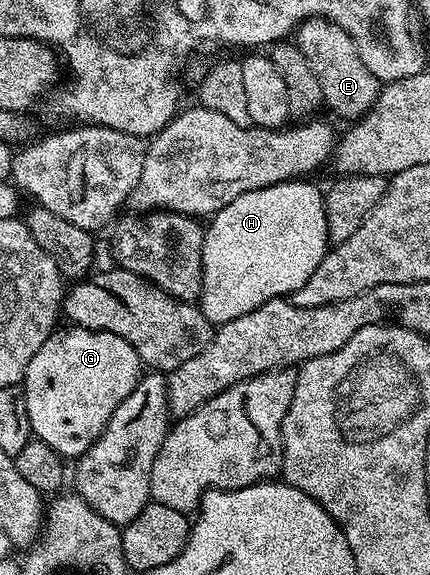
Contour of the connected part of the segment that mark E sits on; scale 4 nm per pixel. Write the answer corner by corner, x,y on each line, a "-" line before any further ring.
321,16
306,19
297,28
294,42
304,53
306,62
310,62
310,70
314,70
318,86
322,86
327,107
345,116
348,122
359,120
372,109
372,103
380,96
382,81
366,68
353,39
340,26

